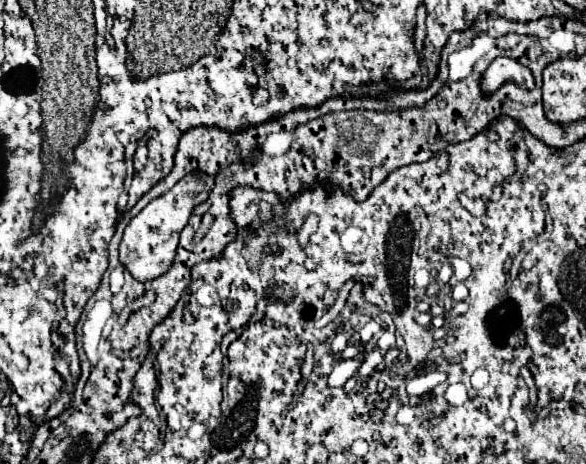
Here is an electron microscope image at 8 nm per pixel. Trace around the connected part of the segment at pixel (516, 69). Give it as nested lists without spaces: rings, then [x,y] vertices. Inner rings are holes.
[[[500,56],[488,66],[482,76],[482,92],[488,96],[494,92],[494,86],[502,86],[506,82],[514,82],[516,86],[522,84],[524,88],[534,88],[534,78],[532,72],[506,56]]]

